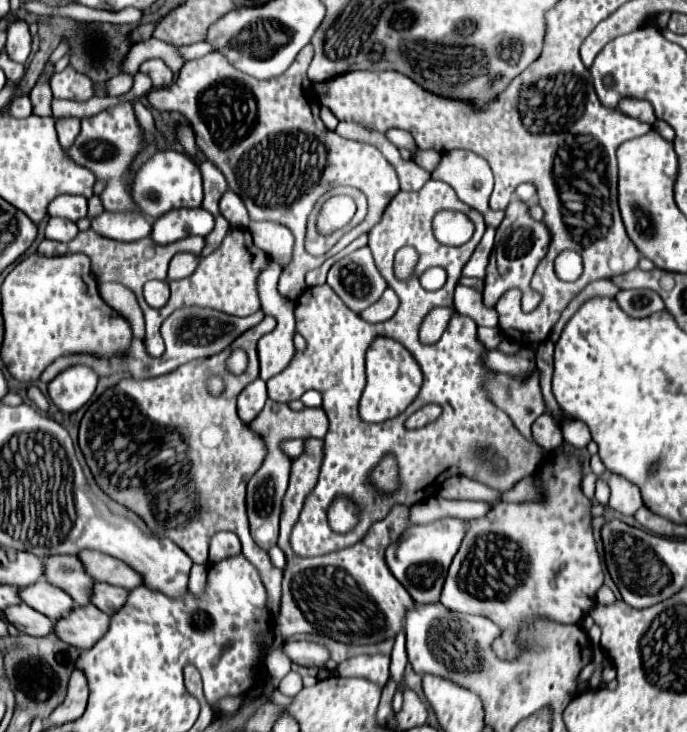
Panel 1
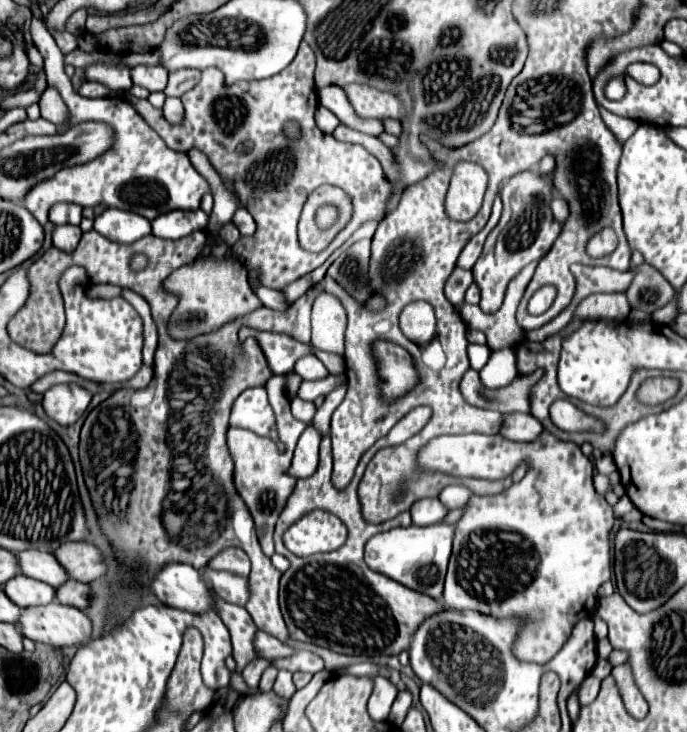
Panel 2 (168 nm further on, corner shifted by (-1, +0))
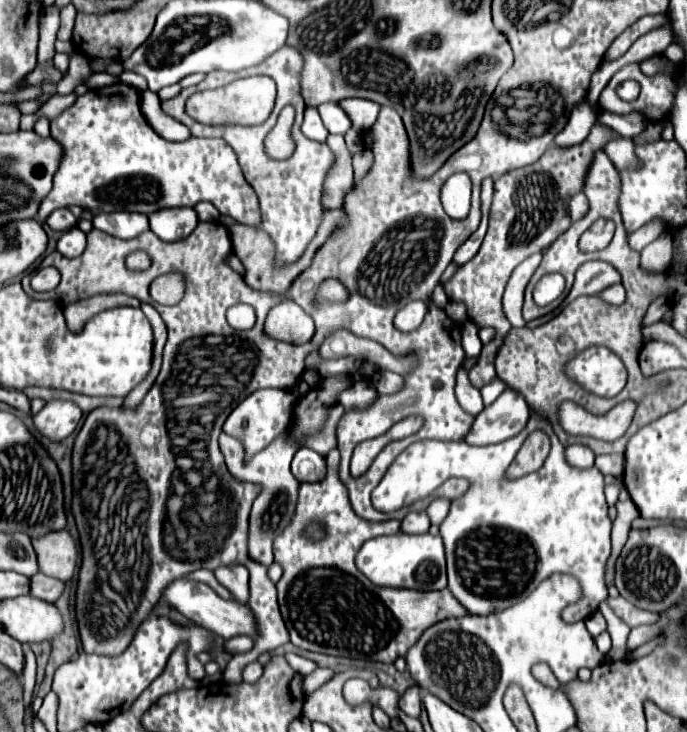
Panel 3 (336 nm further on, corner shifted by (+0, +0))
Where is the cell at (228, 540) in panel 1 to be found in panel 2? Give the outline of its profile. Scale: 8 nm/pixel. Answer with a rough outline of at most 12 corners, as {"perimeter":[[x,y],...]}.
{"perimeter":[[226,548],[208,568],[250,574],[250,560],[240,548]]}

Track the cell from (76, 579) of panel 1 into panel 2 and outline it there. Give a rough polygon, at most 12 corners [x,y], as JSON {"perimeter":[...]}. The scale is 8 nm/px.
{"perimeter":[[40,550],[16,554],[20,574],[52,588],[68,580],[56,558]]}

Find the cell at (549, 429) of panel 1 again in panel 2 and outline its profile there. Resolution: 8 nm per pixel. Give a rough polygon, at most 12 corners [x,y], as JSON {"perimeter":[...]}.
{"perimeter":[[502,414],[500,436],[530,442],[542,424],[530,414]]}

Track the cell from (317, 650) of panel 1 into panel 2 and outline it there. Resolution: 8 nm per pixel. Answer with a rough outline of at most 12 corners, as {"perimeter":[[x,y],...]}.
{"perimeter":[[256,632],[258,658],[284,658],[294,652],[274,636]]}

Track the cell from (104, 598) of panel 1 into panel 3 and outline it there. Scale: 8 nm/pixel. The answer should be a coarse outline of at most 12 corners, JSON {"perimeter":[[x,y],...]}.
{"perimeter":[[45,574],[31,578],[31,596],[57,602],[65,584]]}

